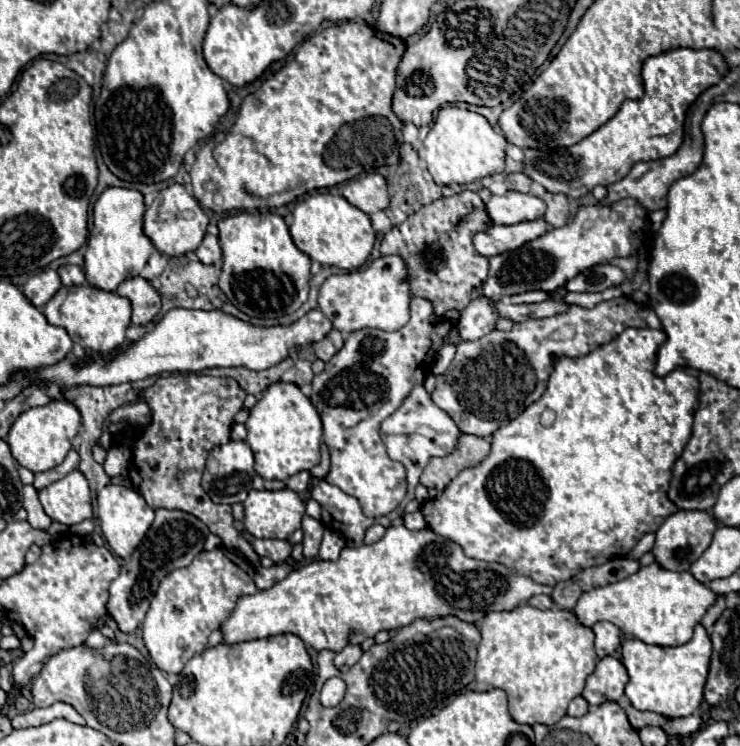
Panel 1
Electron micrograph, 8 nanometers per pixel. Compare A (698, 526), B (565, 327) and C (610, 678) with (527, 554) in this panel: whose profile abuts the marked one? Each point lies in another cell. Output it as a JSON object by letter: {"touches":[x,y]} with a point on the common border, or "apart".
{"A":{"touches":[664,520]},"B":{"touches":[552,371]},"C":"apart"}

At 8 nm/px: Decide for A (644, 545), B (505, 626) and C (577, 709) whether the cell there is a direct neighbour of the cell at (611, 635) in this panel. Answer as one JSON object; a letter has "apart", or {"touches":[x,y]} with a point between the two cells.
{"A":"apart","B":{"touches":[593,644]},"C":"apart"}

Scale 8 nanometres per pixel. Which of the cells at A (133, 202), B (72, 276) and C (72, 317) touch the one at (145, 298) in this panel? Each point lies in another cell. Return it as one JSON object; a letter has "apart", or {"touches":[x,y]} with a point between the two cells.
{"A":{"touches":[126,280]},"B":"apart","C":{"touches":[129,303]}}

